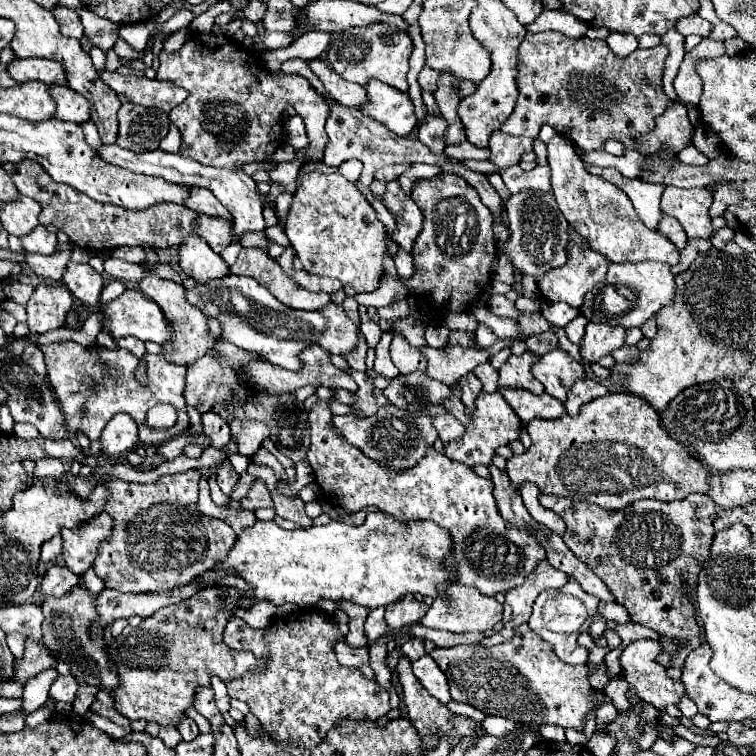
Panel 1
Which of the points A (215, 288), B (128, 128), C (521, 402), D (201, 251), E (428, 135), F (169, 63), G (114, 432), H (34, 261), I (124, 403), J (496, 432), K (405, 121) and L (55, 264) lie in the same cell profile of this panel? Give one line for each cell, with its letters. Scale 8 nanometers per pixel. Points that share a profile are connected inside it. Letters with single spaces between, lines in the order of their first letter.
A
B
C
D
E
F
G
H L
I
J
K

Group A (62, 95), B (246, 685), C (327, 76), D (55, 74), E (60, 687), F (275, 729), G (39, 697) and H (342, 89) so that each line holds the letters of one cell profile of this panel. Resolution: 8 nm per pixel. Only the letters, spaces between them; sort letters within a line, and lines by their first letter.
A
B F
C H
D
E
G

